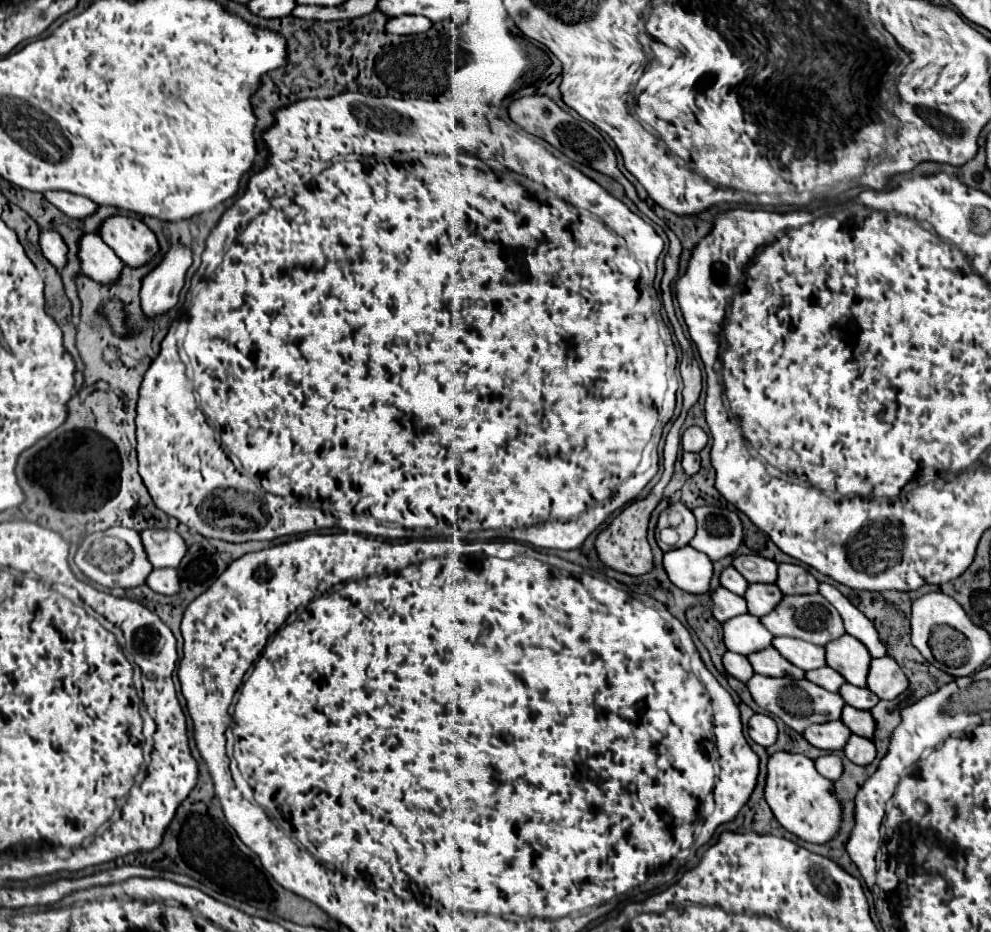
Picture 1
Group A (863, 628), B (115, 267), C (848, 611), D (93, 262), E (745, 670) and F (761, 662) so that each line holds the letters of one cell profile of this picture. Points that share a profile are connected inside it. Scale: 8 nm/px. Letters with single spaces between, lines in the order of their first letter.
A C
B D
E
F

